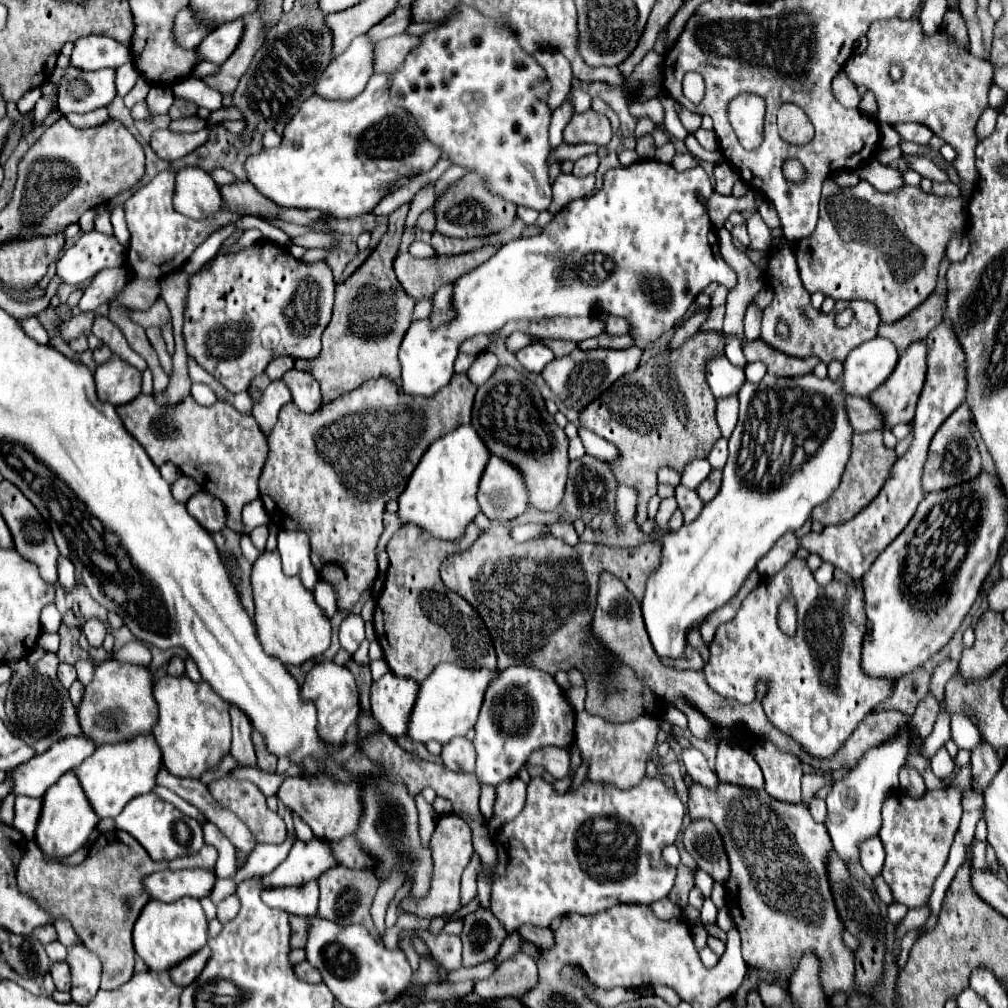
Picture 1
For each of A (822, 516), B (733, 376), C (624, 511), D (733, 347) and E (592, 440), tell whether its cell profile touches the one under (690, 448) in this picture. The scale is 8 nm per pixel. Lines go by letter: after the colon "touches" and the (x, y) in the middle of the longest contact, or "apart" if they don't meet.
A: apart
B: touches (706, 376)
C: touches (638, 495)
D: touches (724, 344)
E: touches (606, 440)

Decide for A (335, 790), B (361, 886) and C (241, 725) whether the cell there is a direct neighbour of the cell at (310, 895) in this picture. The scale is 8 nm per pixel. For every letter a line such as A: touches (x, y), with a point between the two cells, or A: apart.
A: apart
B: touches (318, 897)
C: apart

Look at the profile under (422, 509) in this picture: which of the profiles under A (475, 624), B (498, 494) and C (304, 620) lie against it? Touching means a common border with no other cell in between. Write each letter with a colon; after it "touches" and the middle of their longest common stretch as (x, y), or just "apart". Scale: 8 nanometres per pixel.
A: touches (435, 536)
B: touches (478, 484)
C: apart

